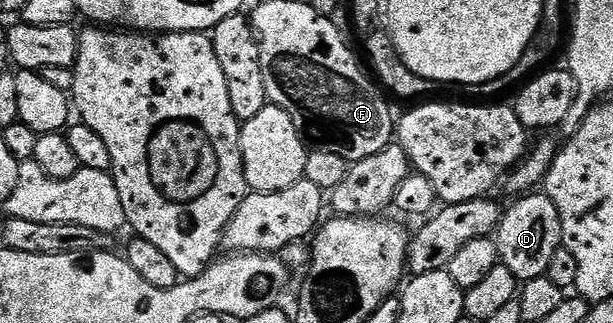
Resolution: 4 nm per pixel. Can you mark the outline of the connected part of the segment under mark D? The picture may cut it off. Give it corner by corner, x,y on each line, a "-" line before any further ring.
530,192
514,202
517,203
510,210
508,207
501,215
495,241
501,257
500,265
511,268
518,283
524,284
548,275
551,259
563,244
563,228
559,220
559,208
555,208
553,201
544,192

